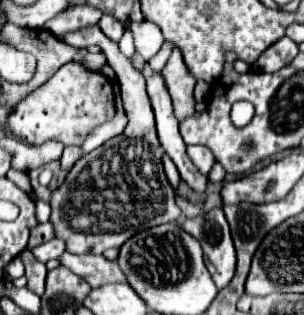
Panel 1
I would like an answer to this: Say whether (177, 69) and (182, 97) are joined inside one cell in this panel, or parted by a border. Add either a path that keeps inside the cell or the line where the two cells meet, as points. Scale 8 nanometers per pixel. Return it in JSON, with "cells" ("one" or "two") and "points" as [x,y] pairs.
{"cells":"one","points":[[180,83]]}

